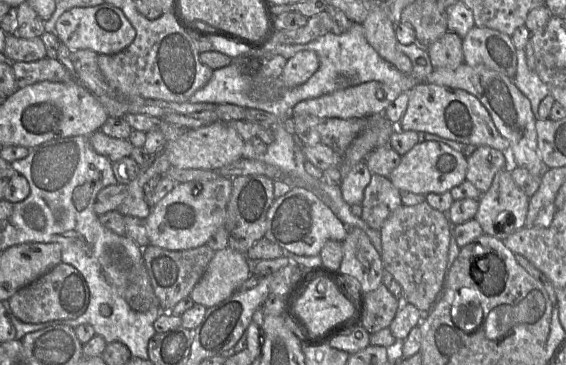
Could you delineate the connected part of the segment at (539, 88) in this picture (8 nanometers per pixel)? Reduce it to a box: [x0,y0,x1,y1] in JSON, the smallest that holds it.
[513,50,550,116]

